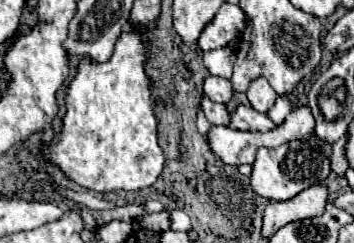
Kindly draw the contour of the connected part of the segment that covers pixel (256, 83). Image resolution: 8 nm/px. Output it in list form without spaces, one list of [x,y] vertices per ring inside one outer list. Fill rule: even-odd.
[[[257,77],[257,79],[251,81],[251,85],[247,89],[247,97],[249,97],[253,109],[257,109],[261,113],[267,113],[271,109],[271,105],[275,103],[277,93],[265,77]]]

